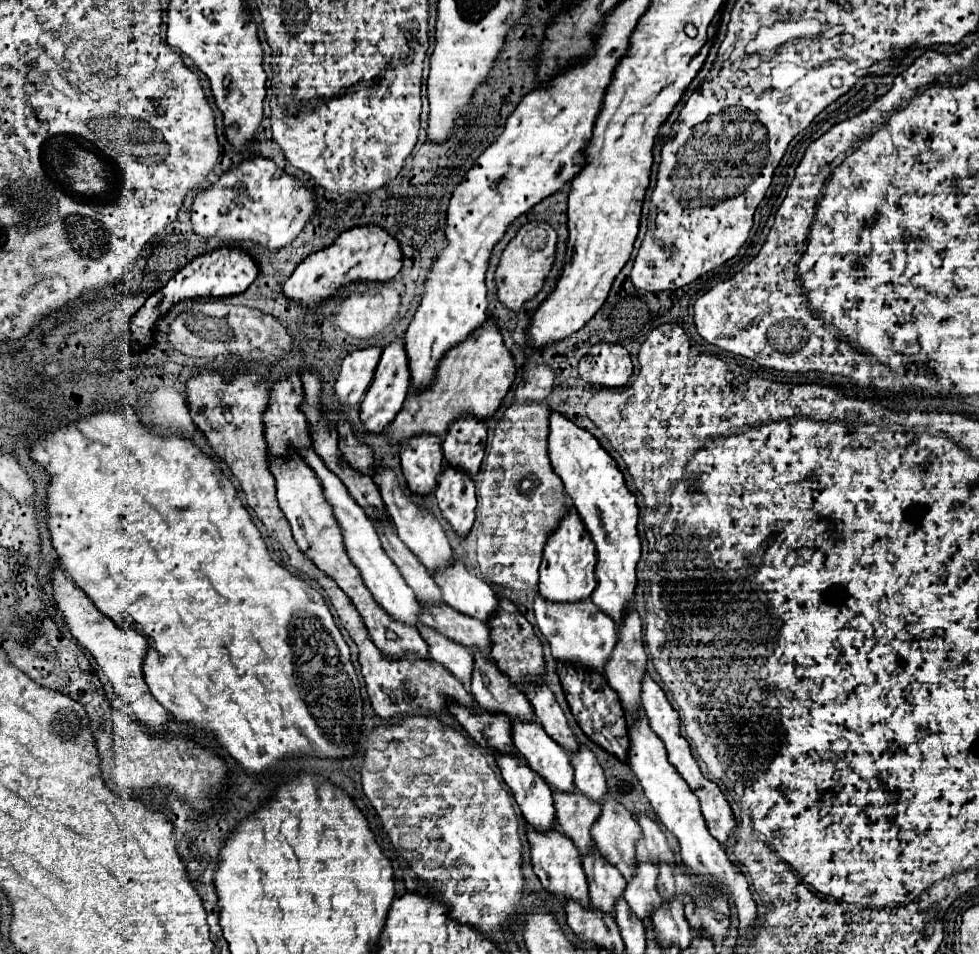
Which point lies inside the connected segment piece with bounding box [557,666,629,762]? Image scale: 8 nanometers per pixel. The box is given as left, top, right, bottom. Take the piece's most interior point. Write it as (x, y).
(596, 708)

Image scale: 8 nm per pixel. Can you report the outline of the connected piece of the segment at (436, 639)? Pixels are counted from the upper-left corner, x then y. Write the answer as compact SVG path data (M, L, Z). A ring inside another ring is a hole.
M423 624L423 640L429 644L429 654L435 662L439 662L443 668L447 668L459 682L465 686L471 684L471 674L473 674L473 654L467 654L463 646L455 646L455 642L447 642L441 634L435 634L429 626Z

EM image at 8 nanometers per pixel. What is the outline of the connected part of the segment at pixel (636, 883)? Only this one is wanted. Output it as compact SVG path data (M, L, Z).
M637 862L637 874L627 884L627 904L635 912L639 920L647 920L655 914L657 908L661 908L663 898L657 890L657 876L659 870L651 862Z

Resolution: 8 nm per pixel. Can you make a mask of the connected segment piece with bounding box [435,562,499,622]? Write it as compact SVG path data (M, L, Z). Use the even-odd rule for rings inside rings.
M455 562L451 570L443 570L435 582L443 590L443 600L469 618L489 622L499 608L495 590L485 580L469 574L461 562Z

